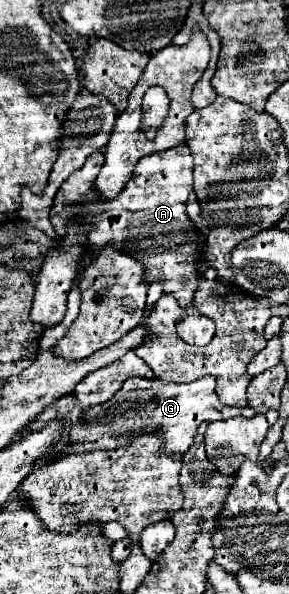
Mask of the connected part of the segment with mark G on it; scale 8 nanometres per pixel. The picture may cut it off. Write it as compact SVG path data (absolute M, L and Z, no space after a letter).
M203 376L195 382L189 384L167 384L161 380L147 380L147 378L129 378L121 392L135 392L135 404L131 410L125 412L115 412L115 414L107 414L105 418L101 418L99 422L89 422L87 426L79 422L81 416L81 408L75 396L63 396L59 400L55 400L53 404L49 404L31 424L29 430L41 430L49 420L53 418L65 418L65 430L61 430L63 438L61 442L53 448L51 458L45 458L45 462L53 462L61 456L67 454L79 454L79 452L89 452L95 448L101 450L113 450L113 446L121 446L125 442L129 442L129 438L137 438L137 434L151 434L153 430L159 430L161 438L165 440L165 452L167 454L185 454L185 450L189 450L189 446L193 444L193 438L197 434L197 428L201 422L215 422L215 420L229 420L235 416L244 416L252 418L256 415L256 411L251 407L243 408L227 408L219 402L219 396L215 392L217 380L213 376Z

